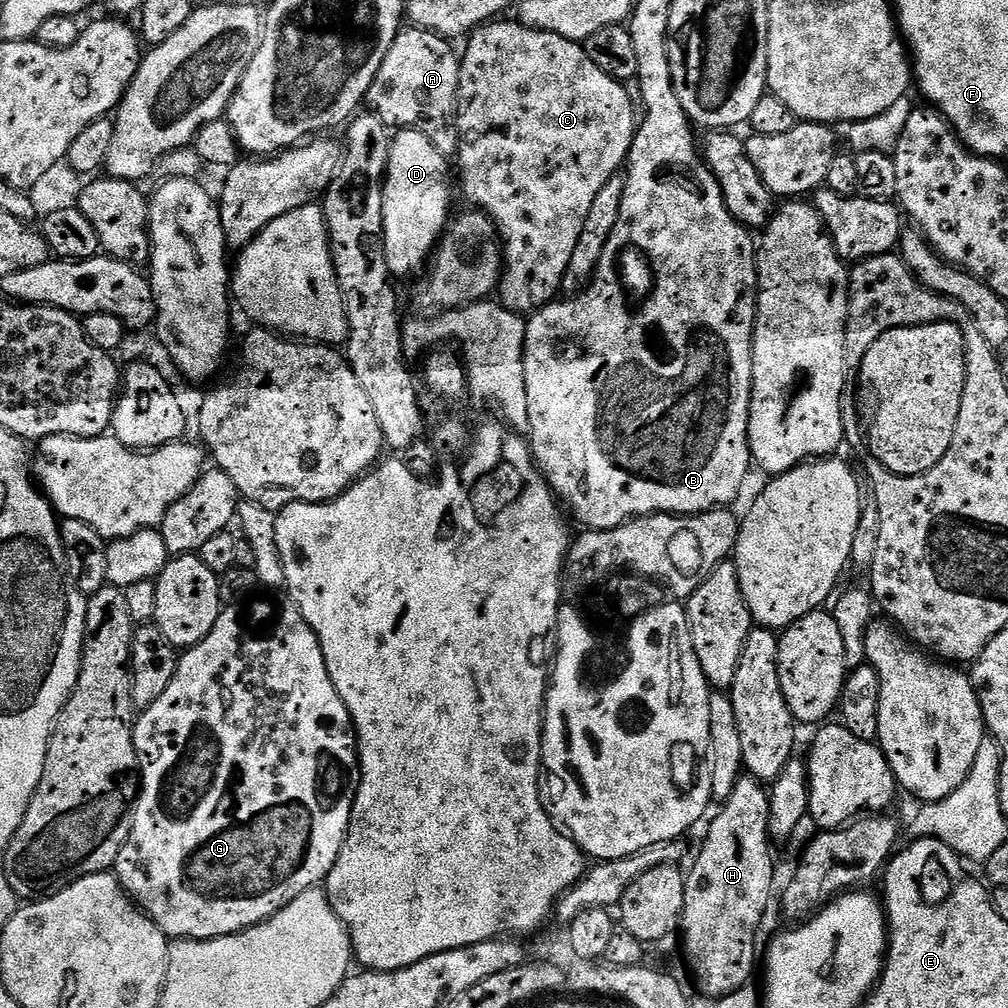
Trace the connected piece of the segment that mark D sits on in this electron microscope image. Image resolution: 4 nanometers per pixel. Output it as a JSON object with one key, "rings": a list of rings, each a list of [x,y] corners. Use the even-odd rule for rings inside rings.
{"rings":[[[405,128],[392,136],[388,173],[384,175],[382,226],[384,227],[384,257],[388,263],[389,273],[393,277],[416,276],[420,271],[423,273],[426,265],[433,259],[440,237],[444,235],[450,223],[448,207],[452,204],[452,192],[448,189],[448,164],[444,160],[447,160],[445,153],[436,147],[429,133],[415,128]]]}

